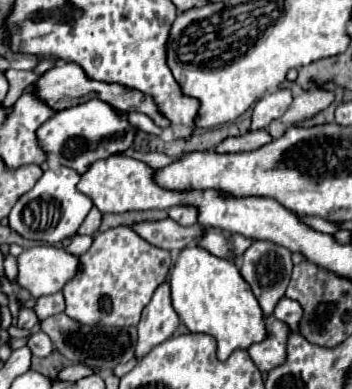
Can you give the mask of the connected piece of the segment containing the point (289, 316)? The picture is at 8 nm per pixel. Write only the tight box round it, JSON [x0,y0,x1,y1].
[274,297,302,331]

